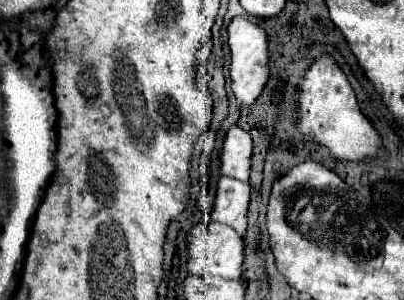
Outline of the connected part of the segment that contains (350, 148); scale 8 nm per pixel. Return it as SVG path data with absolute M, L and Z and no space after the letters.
M320 56L306 70L306 76L300 86L300 110L296 126L306 136L306 140L328 148L336 158L368 160L380 152L382 142L378 132L360 112L354 90L350 88L344 72L330 56Z

